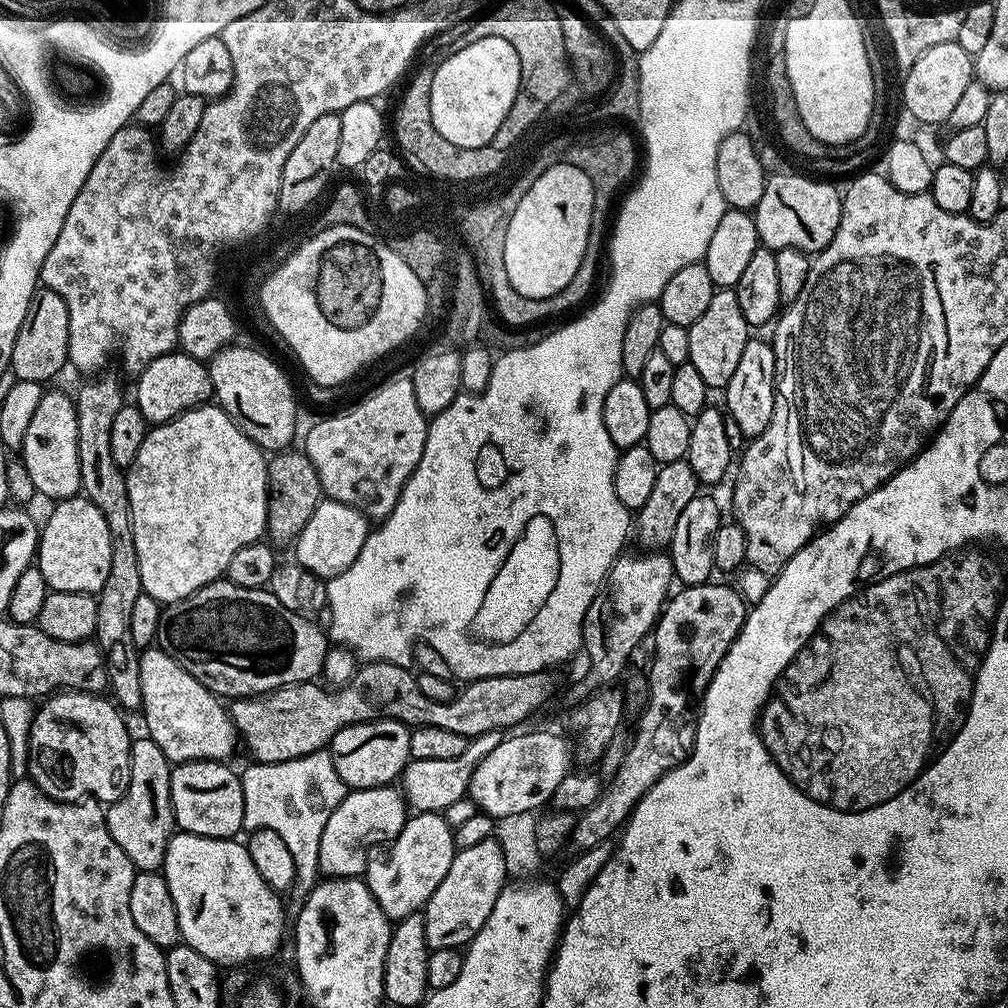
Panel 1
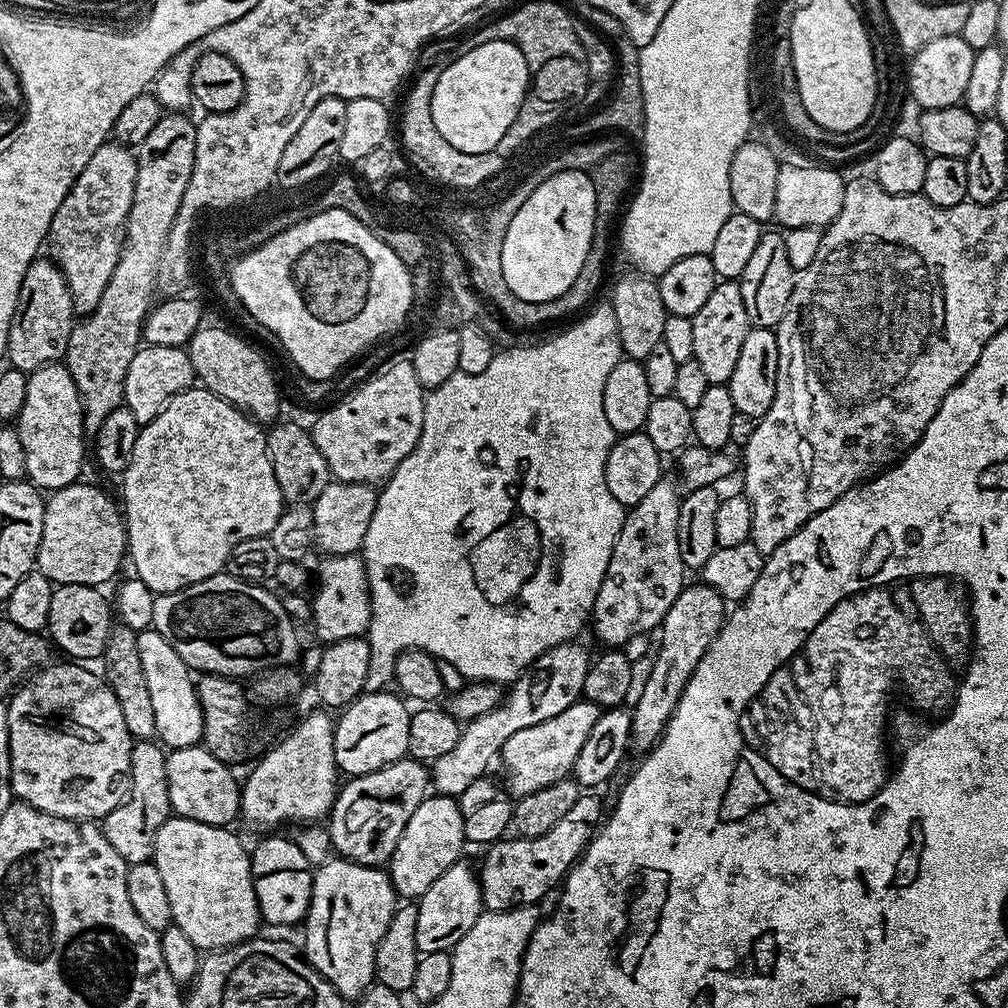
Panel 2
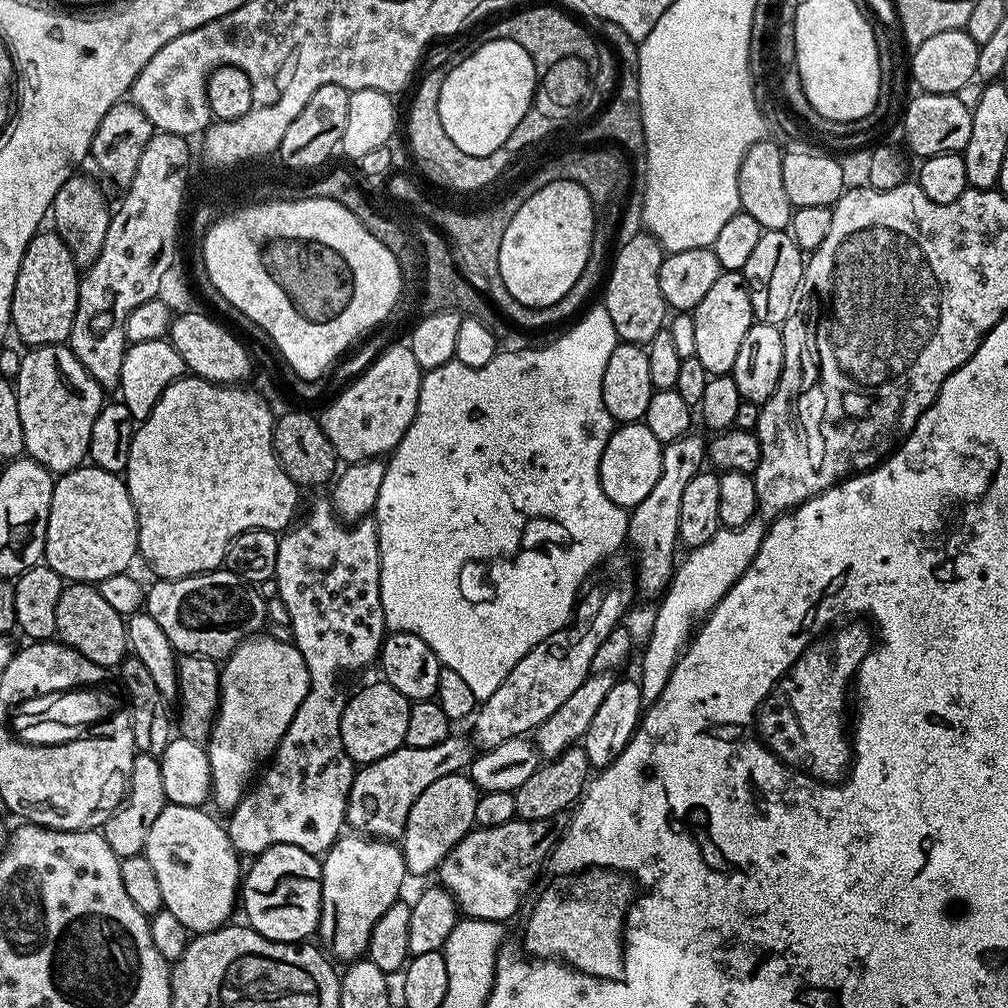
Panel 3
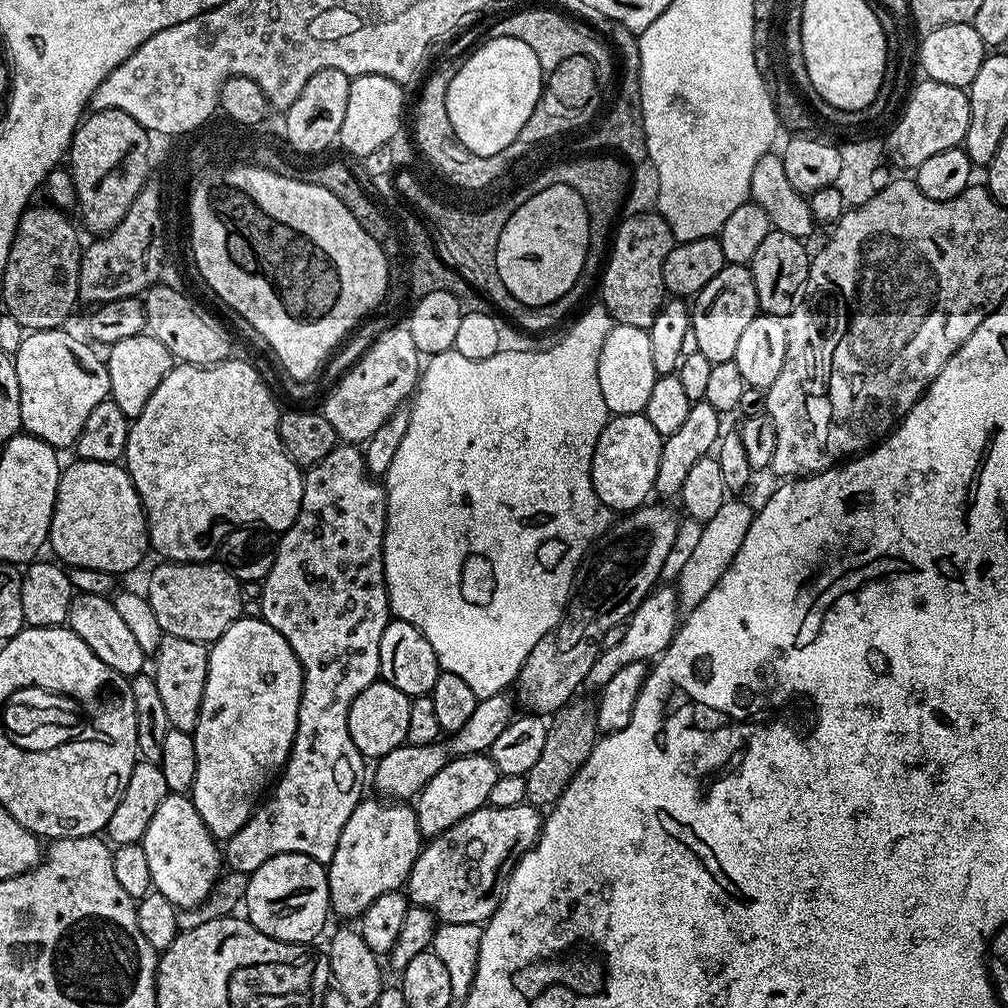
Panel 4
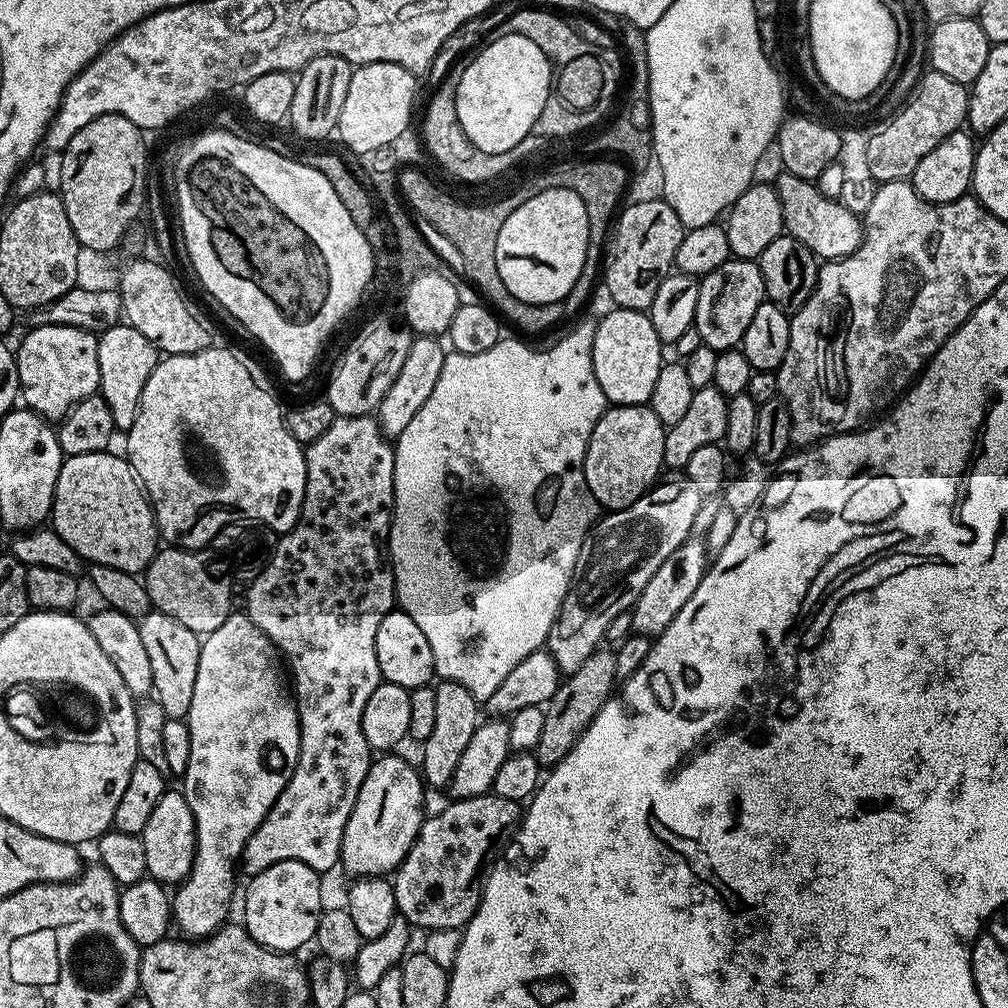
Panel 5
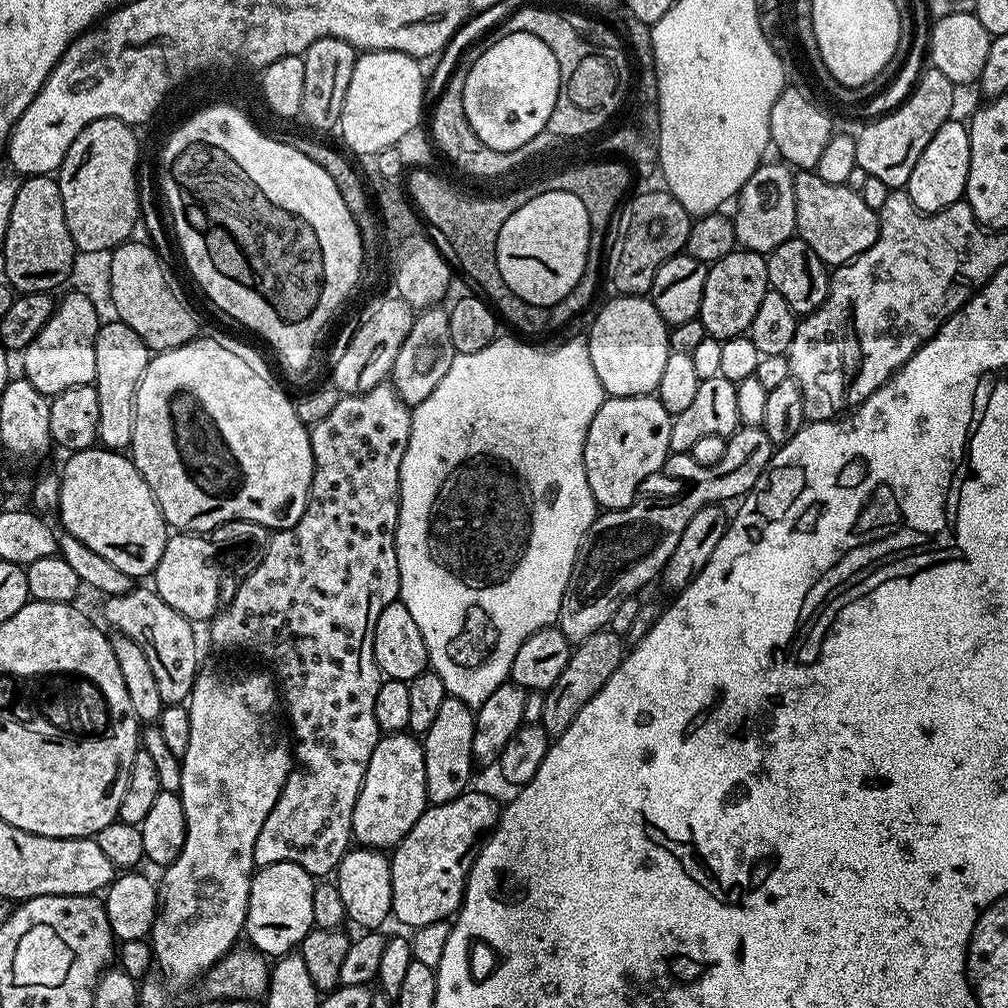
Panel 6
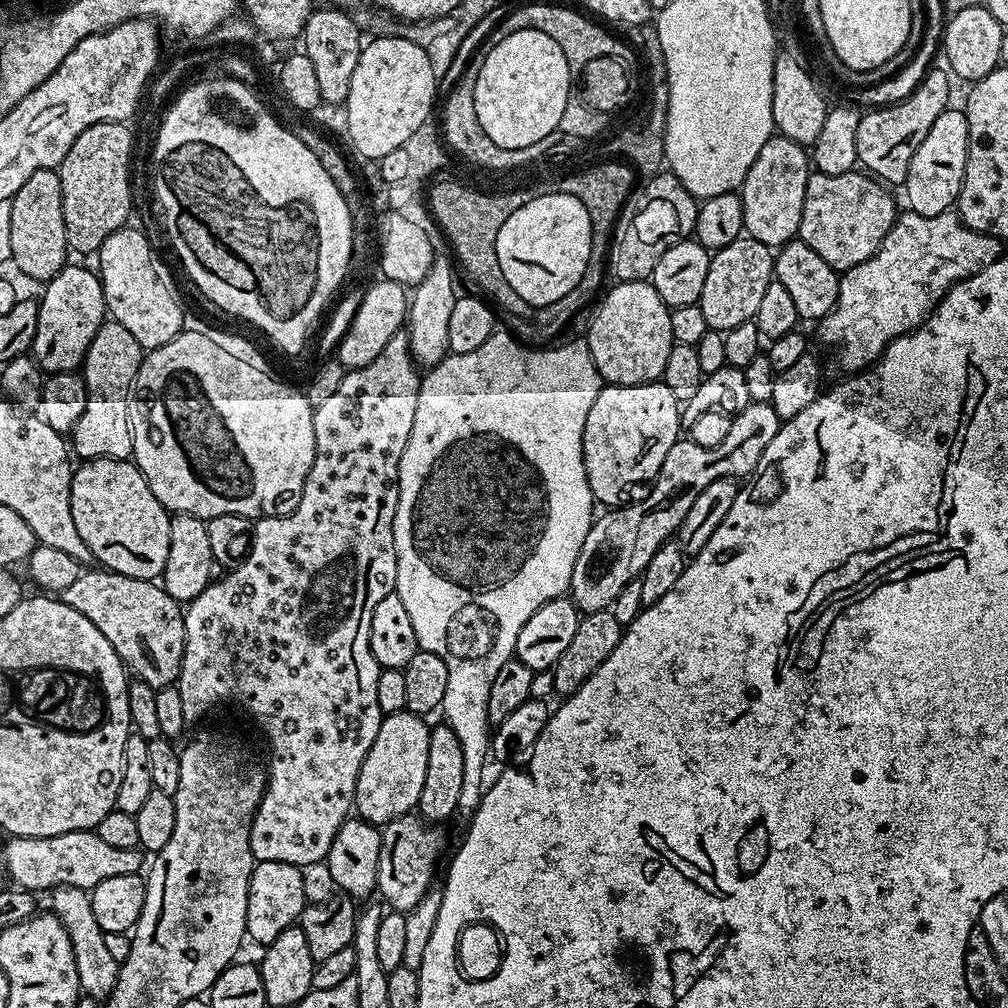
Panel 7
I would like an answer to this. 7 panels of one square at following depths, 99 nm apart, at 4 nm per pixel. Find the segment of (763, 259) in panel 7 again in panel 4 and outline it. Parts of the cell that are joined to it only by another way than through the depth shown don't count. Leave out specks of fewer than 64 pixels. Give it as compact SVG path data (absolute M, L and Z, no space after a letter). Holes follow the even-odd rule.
M725 263L711 282L691 301L692 329L698 342L698 352L710 358L712 364L721 364L736 359L738 341L742 339L746 326L754 322L760 312L758 294L754 290L751 267L742 264Z

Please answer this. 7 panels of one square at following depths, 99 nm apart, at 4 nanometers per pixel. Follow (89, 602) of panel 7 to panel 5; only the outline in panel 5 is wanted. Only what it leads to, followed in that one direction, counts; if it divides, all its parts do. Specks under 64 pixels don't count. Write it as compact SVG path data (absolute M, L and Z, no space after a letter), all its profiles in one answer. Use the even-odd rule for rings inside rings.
M155 610L139 617L138 623L142 646L146 646L146 655L150 658L150 670L154 670L154 698L160 703L169 720L184 720L190 710L190 701L194 698L201 637L194 630L186 630L182 622Z

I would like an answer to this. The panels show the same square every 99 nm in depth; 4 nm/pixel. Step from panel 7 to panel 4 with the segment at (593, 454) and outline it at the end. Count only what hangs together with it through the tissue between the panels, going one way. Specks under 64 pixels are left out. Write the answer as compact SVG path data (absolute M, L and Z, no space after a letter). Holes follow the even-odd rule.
M641 413L612 416L609 419L594 450L592 485L600 501L612 509L613 513L634 512L653 495L663 445L658 430L654 430L654 426L650 426L650 422Z

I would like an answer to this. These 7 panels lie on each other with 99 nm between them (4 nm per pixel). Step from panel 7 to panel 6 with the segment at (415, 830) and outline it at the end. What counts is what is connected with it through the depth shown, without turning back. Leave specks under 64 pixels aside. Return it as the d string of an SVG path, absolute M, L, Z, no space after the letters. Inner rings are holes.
M475 790L463 792L445 804L425 807L408 835L390 852L394 920L409 930L417 930L455 917L464 901L464 882L478 841L496 827L501 811L499 803L496 805L486 793Z

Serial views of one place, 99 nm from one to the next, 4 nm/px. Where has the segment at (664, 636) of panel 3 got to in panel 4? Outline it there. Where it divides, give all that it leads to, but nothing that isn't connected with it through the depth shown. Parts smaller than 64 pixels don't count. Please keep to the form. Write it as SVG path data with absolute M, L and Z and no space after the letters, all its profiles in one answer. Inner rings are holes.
M744 498L725 499L723 506L714 514L714 518L703 521L700 537L692 544L692 549L688 552L688 557L684 560L684 565L680 568L680 584L678 583L678 599L680 607L684 610L691 610L714 590L718 578L726 574L730 562L738 554L742 546L742 538L746 538L746 530L750 530L750 522L754 515L754 508L751 508Z

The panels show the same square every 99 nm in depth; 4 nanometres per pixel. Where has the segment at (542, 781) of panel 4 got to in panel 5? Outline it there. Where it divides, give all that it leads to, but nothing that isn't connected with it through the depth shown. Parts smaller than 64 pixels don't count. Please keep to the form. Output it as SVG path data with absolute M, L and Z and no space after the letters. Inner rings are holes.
M601 646L596 649L578 670L565 675L560 682L560 689L550 698L544 708L545 722L541 737L534 749L536 761L542 766L557 764L578 742L578 738L594 722L598 710L613 695L612 687L618 684L616 674L616 654L611 647Z

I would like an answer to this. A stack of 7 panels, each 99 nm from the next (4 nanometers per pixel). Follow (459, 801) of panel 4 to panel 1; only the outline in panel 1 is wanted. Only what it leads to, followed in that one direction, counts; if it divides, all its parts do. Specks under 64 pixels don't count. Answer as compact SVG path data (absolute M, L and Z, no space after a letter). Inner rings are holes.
M416 812L409 815L396 839L387 845L384 860L369 859L366 873L368 889L374 894L378 906L393 922L399 922L411 912L418 912L438 890L438 882L446 878L450 862L456 853L456 833L439 812Z

